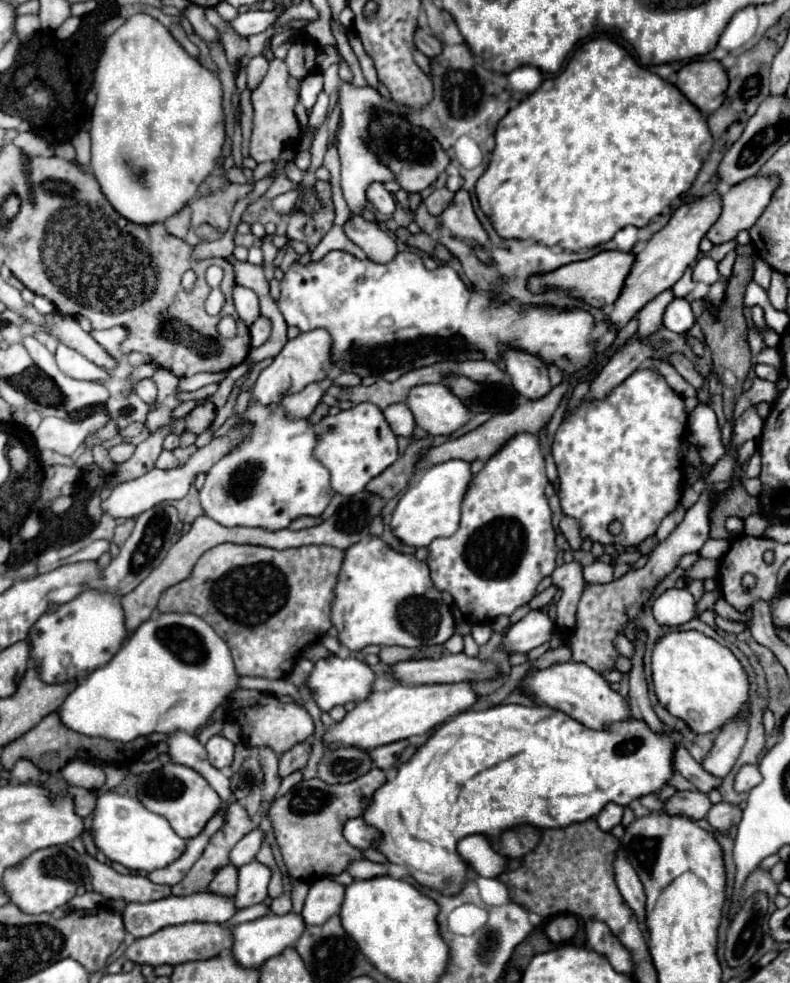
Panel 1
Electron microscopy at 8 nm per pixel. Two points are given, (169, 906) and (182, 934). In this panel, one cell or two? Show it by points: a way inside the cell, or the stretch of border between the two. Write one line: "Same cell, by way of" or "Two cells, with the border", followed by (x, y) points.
Two cells, with the border (132, 939), (148, 937), (148, 935), (152, 935), (152, 933), (156, 933), (156, 931), (164, 927), (183, 925), (184, 923), (222, 924)

